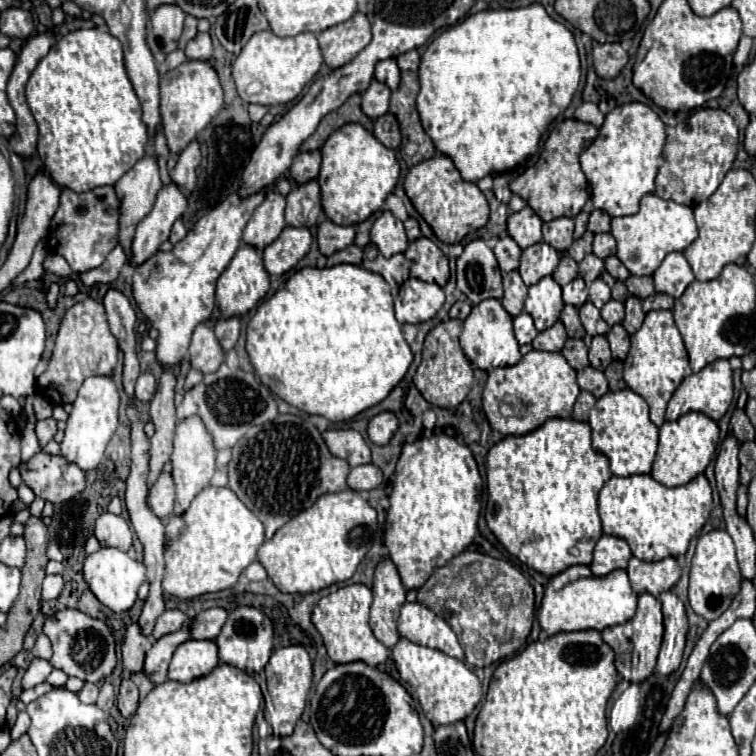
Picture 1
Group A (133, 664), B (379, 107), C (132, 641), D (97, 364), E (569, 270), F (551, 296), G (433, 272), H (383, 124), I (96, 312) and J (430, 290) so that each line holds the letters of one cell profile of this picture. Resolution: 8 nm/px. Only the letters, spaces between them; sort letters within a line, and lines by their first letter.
A C
B
D I
E
F
G
H
J

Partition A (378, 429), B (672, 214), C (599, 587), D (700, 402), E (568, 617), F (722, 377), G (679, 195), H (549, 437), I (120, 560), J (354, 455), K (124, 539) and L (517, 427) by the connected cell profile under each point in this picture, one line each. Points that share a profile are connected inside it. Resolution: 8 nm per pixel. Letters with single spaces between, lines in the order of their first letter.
A
B
C E
D F
G
H
I
J
K
L

